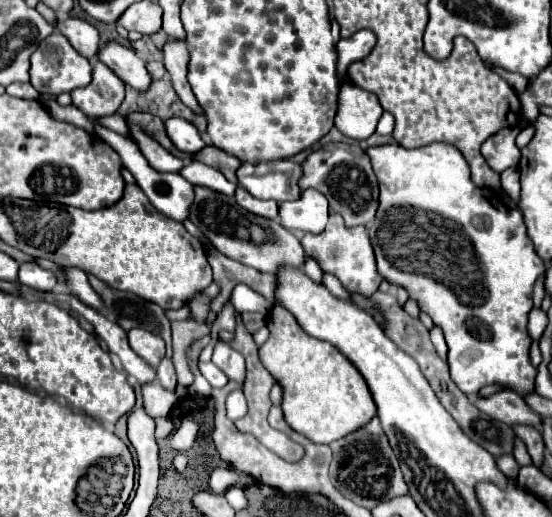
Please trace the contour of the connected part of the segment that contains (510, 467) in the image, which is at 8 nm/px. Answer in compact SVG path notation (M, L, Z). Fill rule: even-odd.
M502 454L500 458L496 458L496 466L498 466L506 476L510 476L510 478L516 478L516 476L518 476L518 470L520 470L520 466L516 464L516 460L510 458L508 454Z

